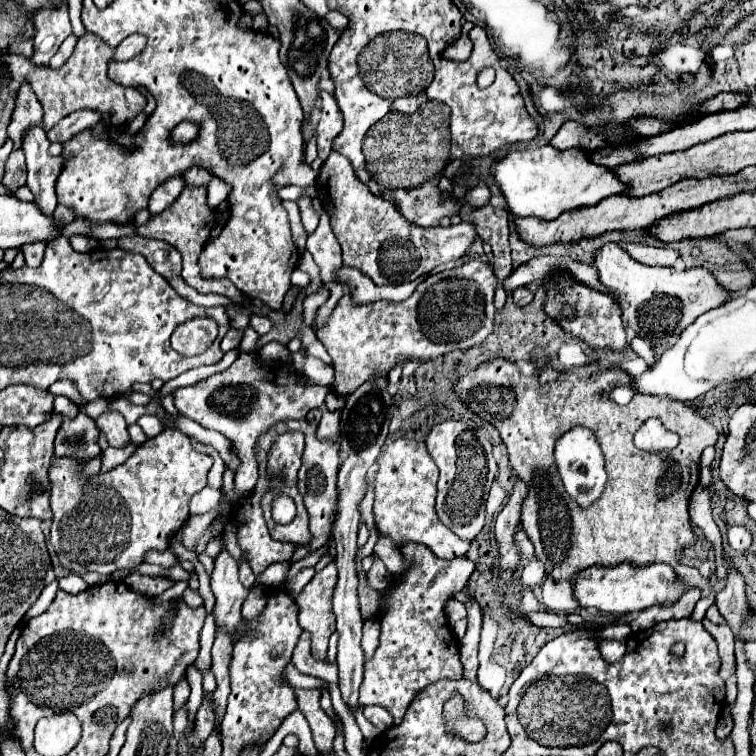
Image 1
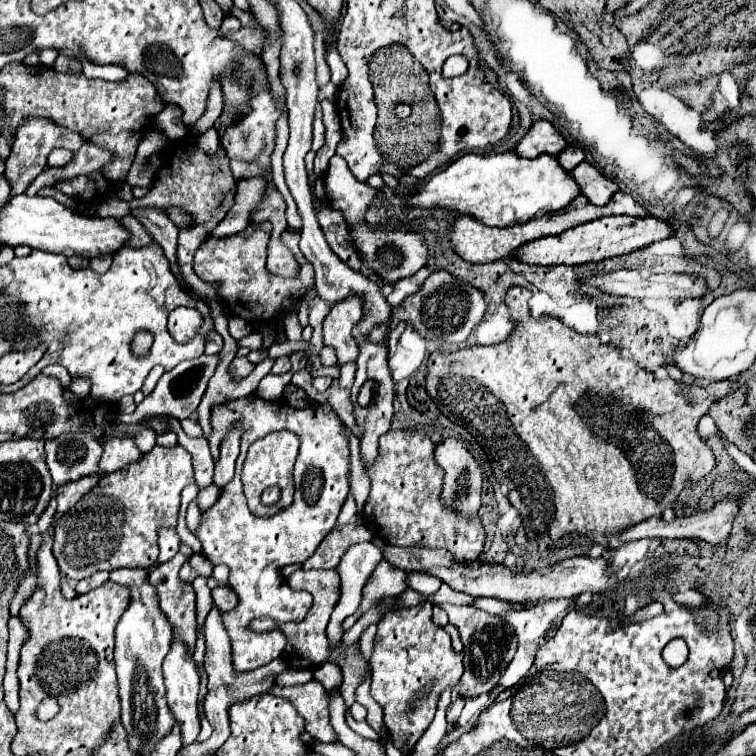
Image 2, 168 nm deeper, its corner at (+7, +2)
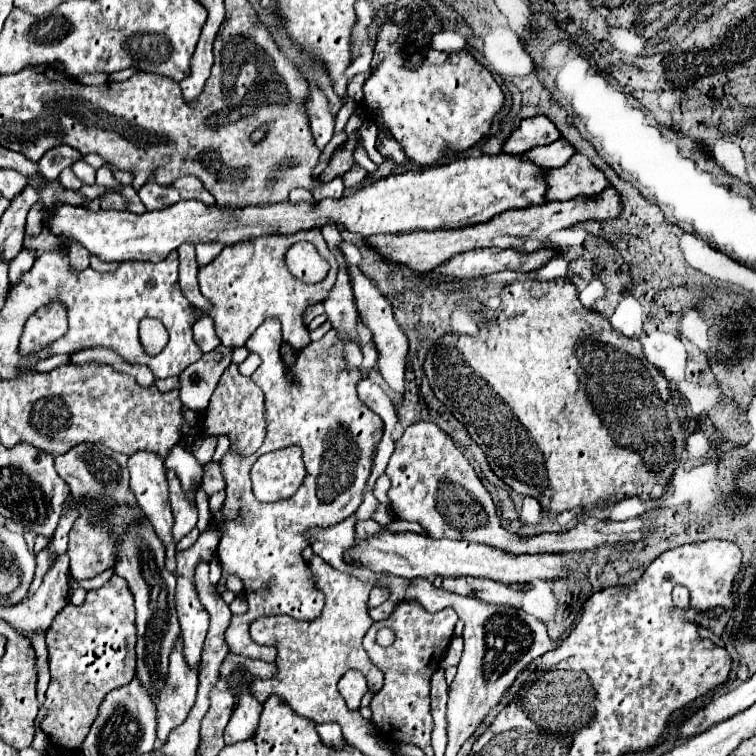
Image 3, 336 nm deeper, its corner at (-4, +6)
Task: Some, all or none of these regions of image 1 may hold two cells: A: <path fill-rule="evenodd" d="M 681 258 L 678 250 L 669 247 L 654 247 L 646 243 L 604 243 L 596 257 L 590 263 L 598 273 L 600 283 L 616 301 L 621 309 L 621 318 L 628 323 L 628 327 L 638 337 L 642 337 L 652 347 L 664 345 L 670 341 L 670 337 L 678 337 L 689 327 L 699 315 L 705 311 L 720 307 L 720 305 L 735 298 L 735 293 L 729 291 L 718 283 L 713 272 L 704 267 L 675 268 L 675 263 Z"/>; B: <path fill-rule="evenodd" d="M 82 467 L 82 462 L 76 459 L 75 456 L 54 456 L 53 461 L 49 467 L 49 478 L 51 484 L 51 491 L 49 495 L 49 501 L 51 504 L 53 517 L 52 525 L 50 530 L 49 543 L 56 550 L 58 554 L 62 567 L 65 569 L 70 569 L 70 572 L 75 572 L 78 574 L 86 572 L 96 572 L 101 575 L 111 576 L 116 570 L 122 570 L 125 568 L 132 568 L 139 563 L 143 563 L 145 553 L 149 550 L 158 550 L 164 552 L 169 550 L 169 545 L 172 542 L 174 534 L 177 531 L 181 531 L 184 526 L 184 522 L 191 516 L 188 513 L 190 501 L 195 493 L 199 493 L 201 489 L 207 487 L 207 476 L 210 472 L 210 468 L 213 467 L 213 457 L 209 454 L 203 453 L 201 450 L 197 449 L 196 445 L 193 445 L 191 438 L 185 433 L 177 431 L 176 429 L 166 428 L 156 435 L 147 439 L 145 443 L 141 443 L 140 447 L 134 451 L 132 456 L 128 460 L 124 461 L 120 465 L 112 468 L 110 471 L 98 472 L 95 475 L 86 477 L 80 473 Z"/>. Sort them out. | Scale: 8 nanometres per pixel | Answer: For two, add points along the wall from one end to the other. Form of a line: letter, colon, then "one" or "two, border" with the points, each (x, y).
A: two, border (619, 246), (633, 258), (644, 264), (674, 266)
B: one

